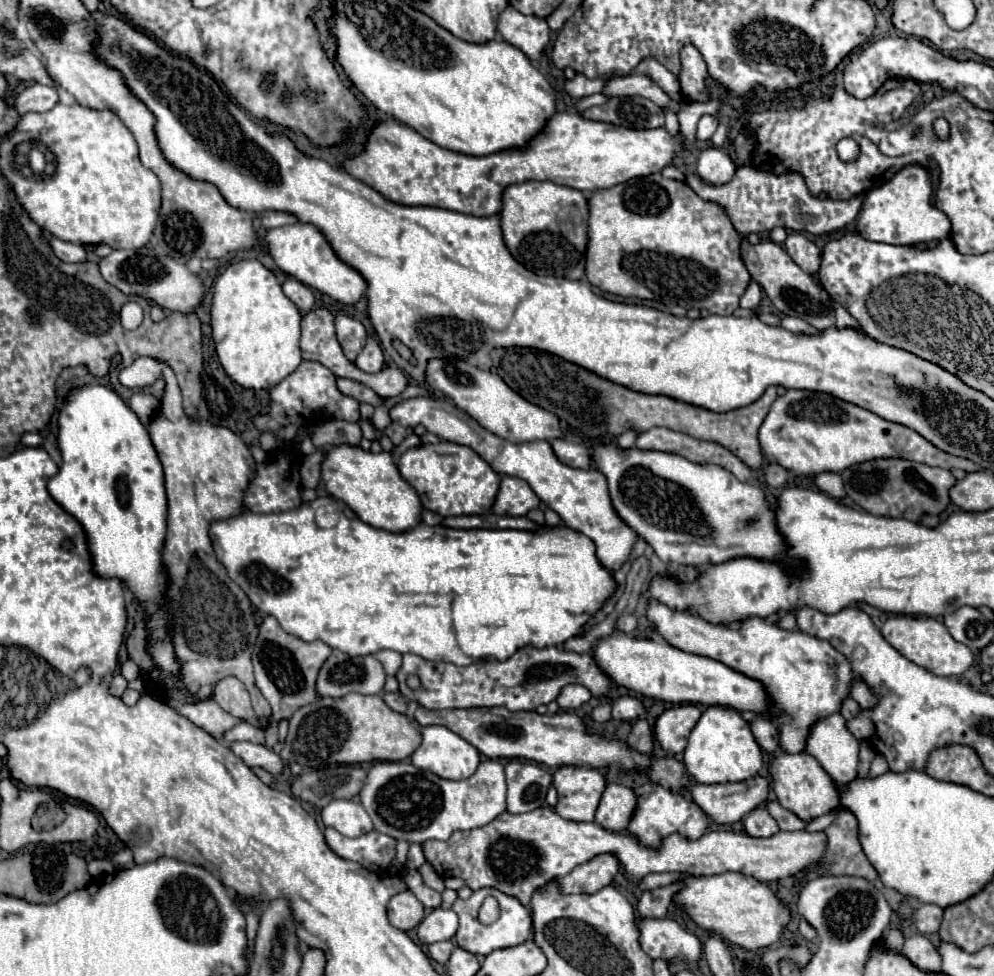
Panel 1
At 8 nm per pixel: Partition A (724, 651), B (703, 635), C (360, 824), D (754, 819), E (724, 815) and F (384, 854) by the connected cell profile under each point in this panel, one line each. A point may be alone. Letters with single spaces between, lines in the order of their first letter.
A B
C
D
E
F

